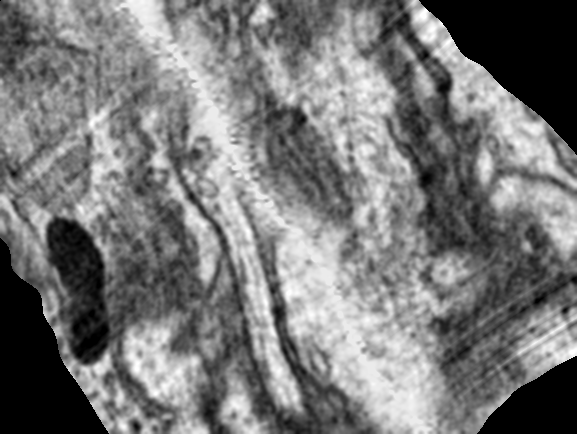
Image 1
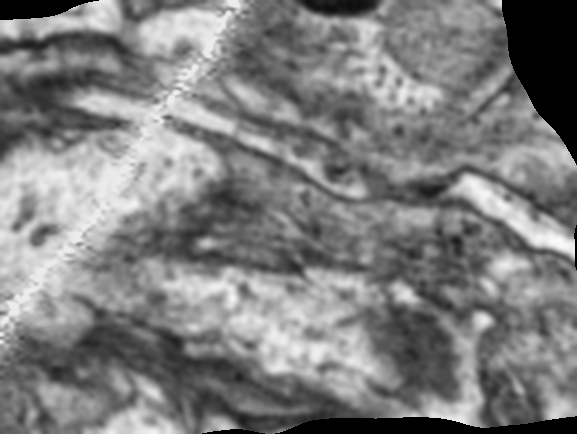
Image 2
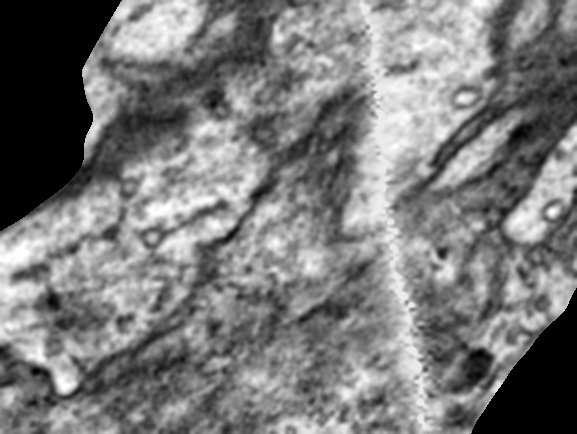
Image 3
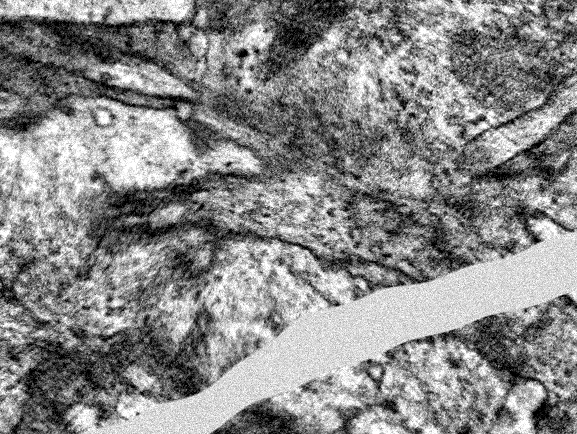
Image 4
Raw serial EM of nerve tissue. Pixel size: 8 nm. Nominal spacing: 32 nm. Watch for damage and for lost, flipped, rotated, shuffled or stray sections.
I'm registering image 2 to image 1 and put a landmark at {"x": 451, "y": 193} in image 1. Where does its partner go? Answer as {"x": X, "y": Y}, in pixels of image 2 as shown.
{"x": 146, "y": 347}

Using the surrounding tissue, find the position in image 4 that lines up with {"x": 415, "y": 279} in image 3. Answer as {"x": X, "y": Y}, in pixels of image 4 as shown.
{"x": 275, "y": 61}

